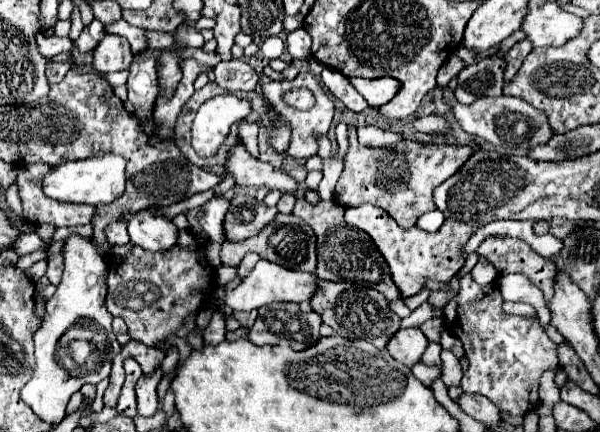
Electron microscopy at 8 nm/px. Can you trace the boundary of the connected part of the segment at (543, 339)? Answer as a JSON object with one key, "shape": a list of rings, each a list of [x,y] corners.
{"shape":[[[464,275],[460,279],[458,295],[454,295],[444,307],[444,325],[464,343],[470,361],[470,367],[462,377],[464,393],[484,395],[508,415],[526,415],[538,405],[540,377],[544,371],[552,369],[556,373],[554,379],[560,389],[568,381],[558,363],[558,345],[550,341],[538,319],[508,315],[502,311],[498,283],[482,287],[472,275]]]}

